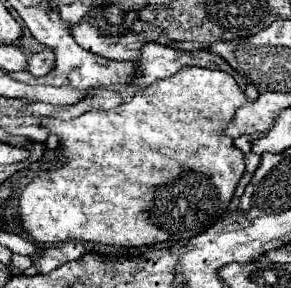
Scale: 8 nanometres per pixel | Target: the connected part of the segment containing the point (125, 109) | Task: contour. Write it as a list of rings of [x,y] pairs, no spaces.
[[[183,66],[175,76],[157,80],[149,84],[147,88],[135,92],[135,96],[129,102],[123,102],[111,110],[89,110],[81,114],[79,118],[73,120],[55,120],[55,118],[41,118],[43,126],[47,128],[49,134],[59,136],[61,144],[61,154],[63,162],[59,168],[45,170],[39,176],[35,176],[17,196],[17,210],[19,210],[19,220],[23,230],[41,244],[55,244],[55,242],[67,242],[67,240],[81,240],[81,242],[95,242],[95,244],[107,244],[107,246],[117,246],[117,248],[141,248],[141,246],[153,246],[157,242],[185,242],[205,230],[209,230],[227,210],[233,192],[237,188],[239,178],[243,176],[245,164],[243,164],[243,154],[233,146],[233,138],[221,136],[221,124],[225,120],[233,118],[233,112],[241,106],[247,104],[245,94],[237,86],[231,74],[223,70],[211,70],[211,68],[199,68],[199,66]]]

